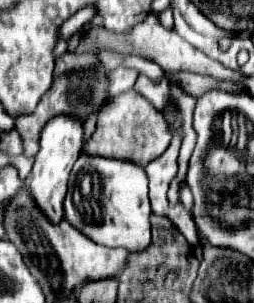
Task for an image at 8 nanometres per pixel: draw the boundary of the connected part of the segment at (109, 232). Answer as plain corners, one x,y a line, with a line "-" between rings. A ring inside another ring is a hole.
81,154
75,164
77,166
73,170
69,190
67,190
67,196
65,196
65,202
63,202
67,220
75,228
83,230
97,244
111,246
111,248
121,246
129,252
137,252
137,250
147,248
147,244
151,242
151,224
149,224
151,208
149,208
149,198
147,198
147,174
145,174
145,170
137,164
131,164
129,160
101,158
101,156
89,156
89,154
-
85,160
93,162
91,170
95,170
97,176
99,176
101,222
87,222
83,212
77,208
77,202
75,202
75,194
81,188
81,172
85,172

